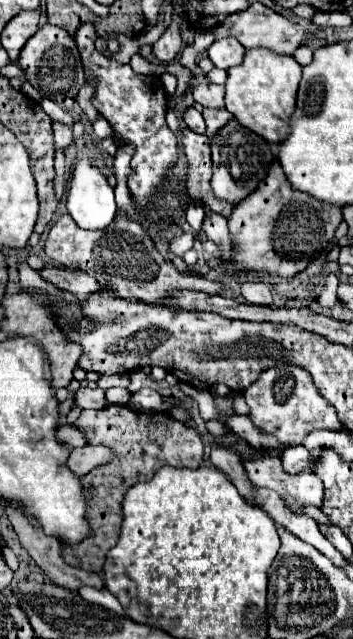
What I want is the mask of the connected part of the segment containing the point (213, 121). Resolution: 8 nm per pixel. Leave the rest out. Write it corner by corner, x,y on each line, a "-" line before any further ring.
205,108
203,118
207,122
207,136
213,136
215,130
219,130
219,126
229,122
233,116
225,108
221,108
221,110
219,108

